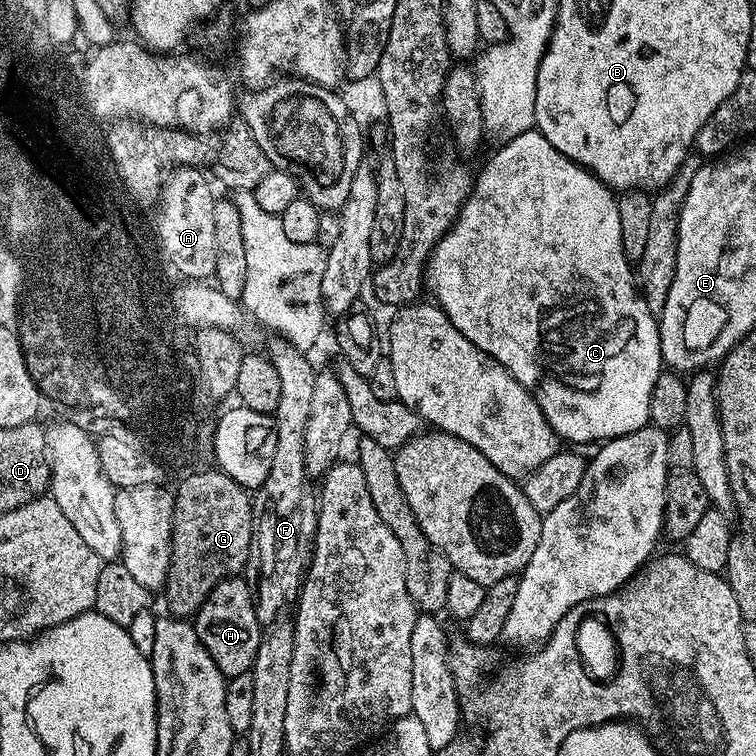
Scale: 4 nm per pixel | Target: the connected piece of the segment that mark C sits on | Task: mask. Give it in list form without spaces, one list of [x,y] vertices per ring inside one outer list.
[[[535,130],[531,132],[523,132],[518,134],[512,140],[505,141],[500,149],[489,158],[484,164],[484,169],[474,176],[474,183],[471,192],[468,193],[466,202],[460,207],[460,213],[456,219],[456,223],[452,225],[452,229],[439,240],[434,246],[432,256],[428,260],[426,269],[426,284],[436,297],[435,303],[443,312],[448,315],[450,322],[454,322],[454,326],[462,334],[466,334],[466,338],[470,338],[470,342],[474,342],[474,346],[478,346],[478,350],[488,352],[502,366],[506,366],[506,370],[510,370],[510,374],[514,374],[514,378],[518,378],[518,382],[522,382],[522,386],[528,392],[531,392],[534,399],[538,402],[538,406],[542,410],[542,414],[546,418],[546,422],[550,422],[552,429],[556,431],[561,441],[570,443],[572,446],[580,446],[576,444],[592,444],[612,440],[615,436],[625,436],[634,430],[645,427],[649,423],[648,411],[650,410],[650,394],[654,394],[654,382],[658,382],[662,371],[662,361],[660,358],[660,326],[657,317],[648,308],[648,304],[644,301],[641,289],[638,287],[637,281],[634,279],[633,265],[626,258],[626,254],[622,248],[622,218],[618,218],[618,206],[616,201],[617,193],[613,189],[608,188],[601,180],[596,177],[593,172],[587,172],[580,164],[575,164],[570,158],[566,158],[566,154],[562,154],[558,150],[554,150],[554,146],[550,146],[550,142],[546,142],[546,138],[541,132]]]

